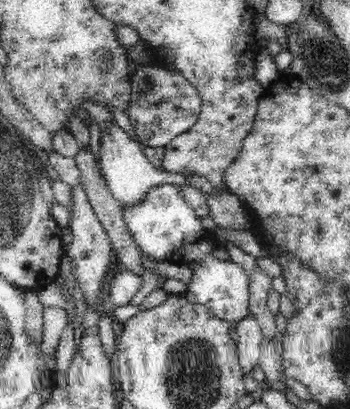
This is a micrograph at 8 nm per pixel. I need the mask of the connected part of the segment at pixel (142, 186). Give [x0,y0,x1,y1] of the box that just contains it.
[99,122,192,209]

